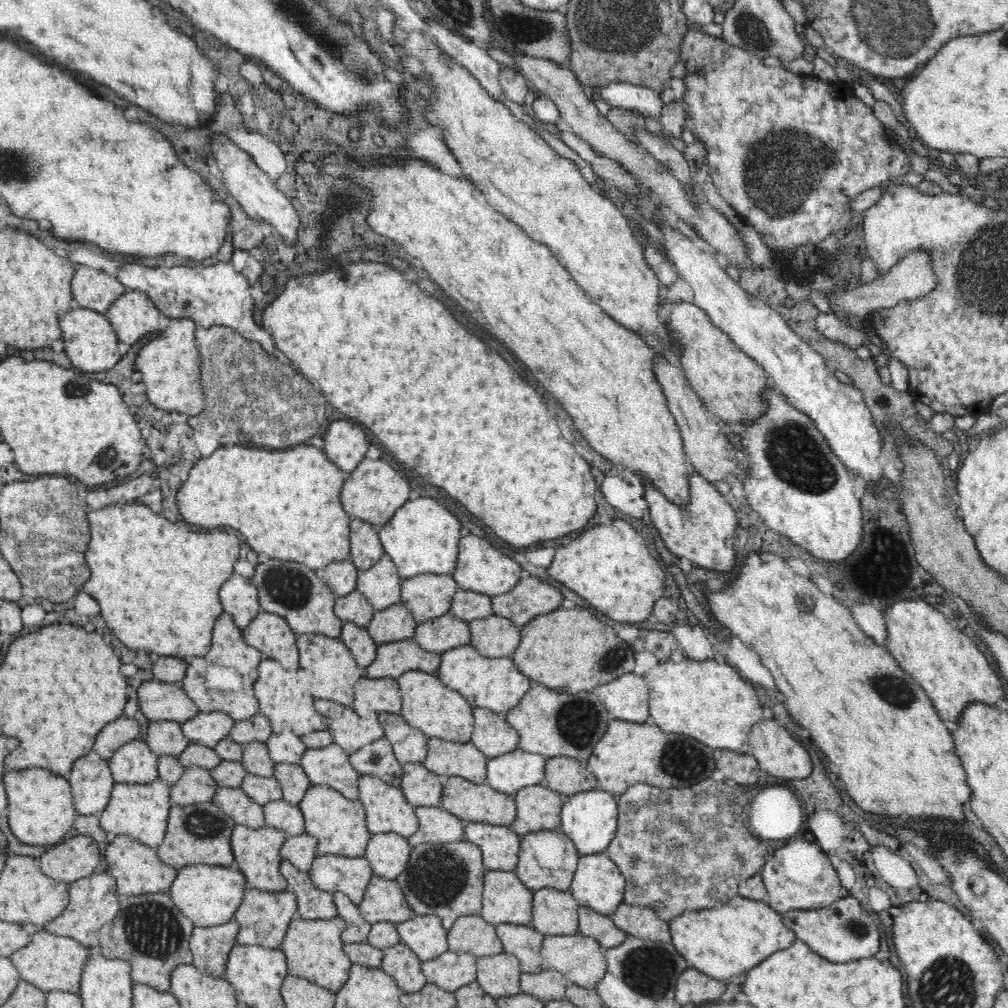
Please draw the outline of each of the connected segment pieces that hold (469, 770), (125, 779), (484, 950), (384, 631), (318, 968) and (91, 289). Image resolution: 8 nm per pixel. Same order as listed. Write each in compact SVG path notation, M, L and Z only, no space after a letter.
M429 738L426 758L423 765L426 769L443 778L462 777L474 784L486 783L487 756L472 743L452 743L440 738Z
M140 738L115 750L114 756L107 759L114 782L134 785L154 782L158 778L158 755L148 749L148 744Z
M480 914L456 918L446 936L449 951L469 953L476 958L504 952L495 926L486 922Z
M398 604L375 611L366 630L377 644L414 639L418 622L405 605Z
M296 916L286 928L281 950L286 956L289 975L306 979L336 993L346 985L352 962L343 950L342 932L346 923L336 916L330 920L306 920Z
M76 266L70 294L78 306L106 315L106 310L124 294L124 285L114 275L89 266Z

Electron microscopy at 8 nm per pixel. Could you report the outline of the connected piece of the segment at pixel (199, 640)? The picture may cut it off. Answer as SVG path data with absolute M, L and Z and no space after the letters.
M137 503L89 509L87 521L91 540L84 557L92 578L81 589L98 600L102 618L120 642L134 651L148 650L162 657L205 655L214 622L224 613L220 588L234 574L234 562L240 556L238 536L210 530L198 534L188 523L174 524Z

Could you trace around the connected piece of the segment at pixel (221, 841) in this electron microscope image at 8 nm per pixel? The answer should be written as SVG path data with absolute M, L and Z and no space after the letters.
M212 802L188 805L174 803L170 806L166 834L156 847L156 854L162 862L175 869L192 865L233 866L234 855L230 850L230 836L235 825L234 820Z

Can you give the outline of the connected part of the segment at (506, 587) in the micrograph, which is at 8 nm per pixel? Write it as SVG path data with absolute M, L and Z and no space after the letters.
M471 532L458 542L458 562L456 562L452 577L460 589L484 594L492 598L510 591L523 575L525 575L525 571L516 560L504 552L500 552L480 534Z

